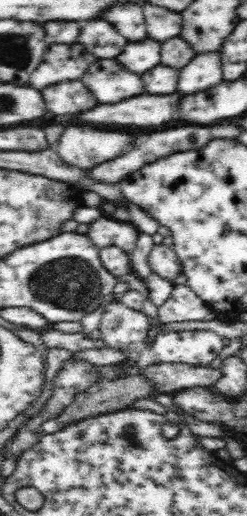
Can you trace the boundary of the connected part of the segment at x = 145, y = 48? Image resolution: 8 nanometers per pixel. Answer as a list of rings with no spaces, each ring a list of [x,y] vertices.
[[[146,39],[146,41],[138,41],[138,43],[128,43],[122,51],[122,55],[118,55],[118,61],[134,73],[144,73],[154,69],[160,64],[160,43]]]

